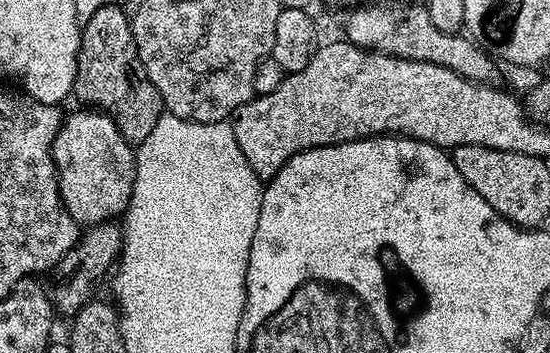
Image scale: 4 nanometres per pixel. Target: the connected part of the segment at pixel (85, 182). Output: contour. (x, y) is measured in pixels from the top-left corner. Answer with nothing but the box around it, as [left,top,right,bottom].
[52,107,136,225]

